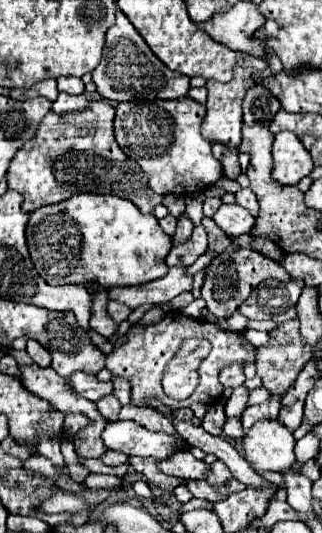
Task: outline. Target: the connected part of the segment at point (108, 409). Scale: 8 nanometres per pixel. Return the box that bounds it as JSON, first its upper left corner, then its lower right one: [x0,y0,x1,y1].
[96,395,122,421]

